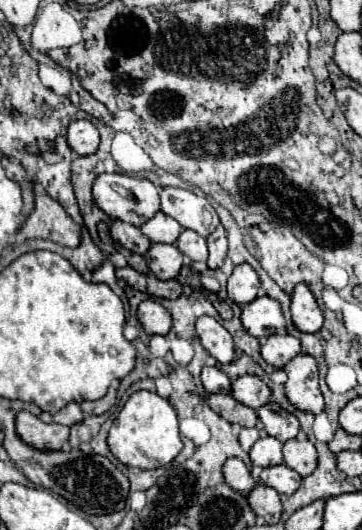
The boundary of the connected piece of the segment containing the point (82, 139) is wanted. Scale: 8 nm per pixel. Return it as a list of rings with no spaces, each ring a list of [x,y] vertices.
[[[80,119],[68,125],[66,141],[76,155],[92,155],[100,145],[100,133],[90,119]]]

